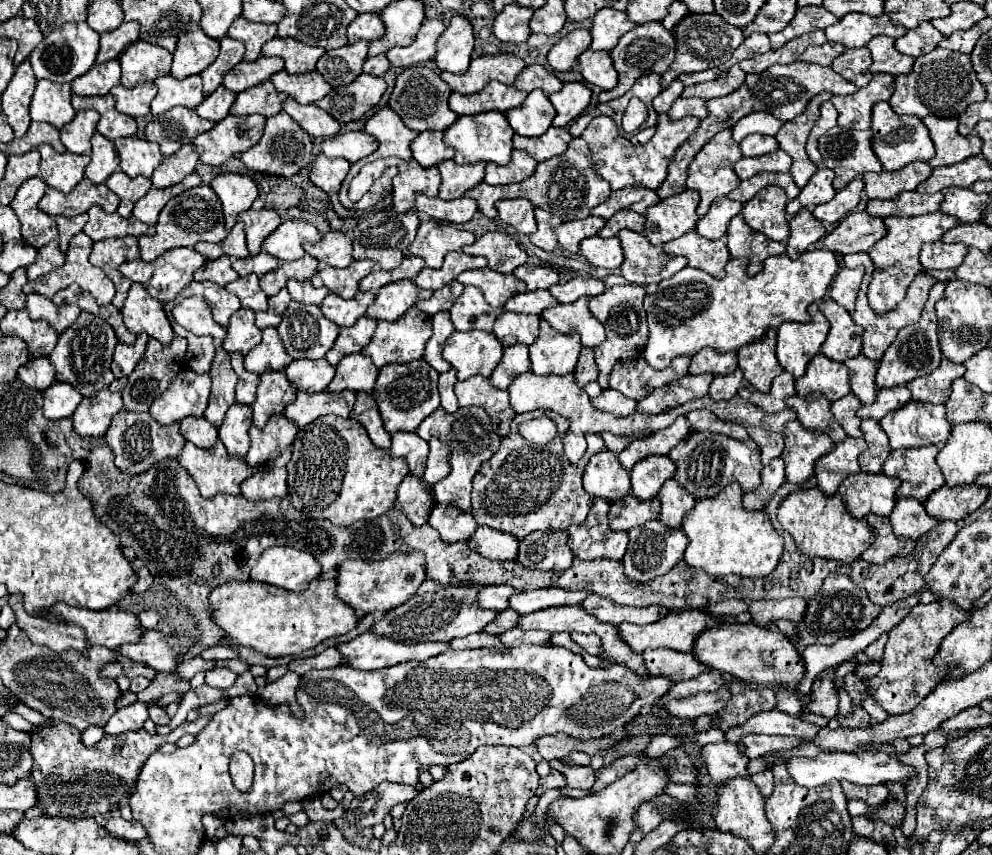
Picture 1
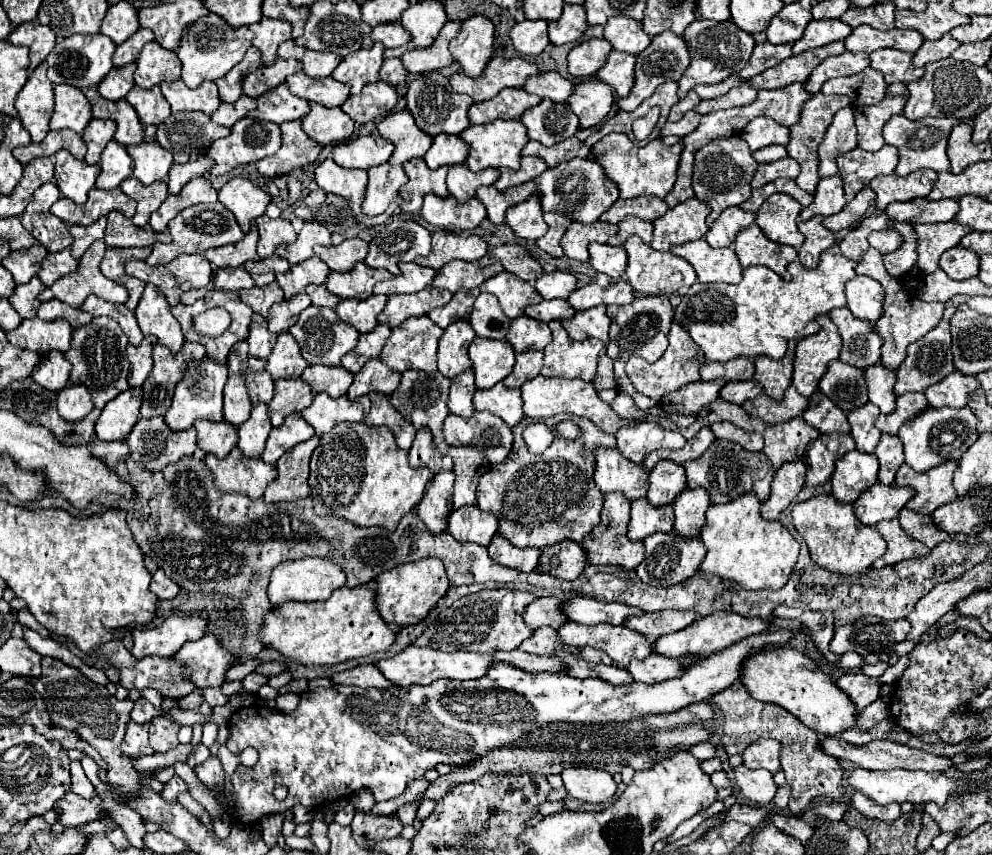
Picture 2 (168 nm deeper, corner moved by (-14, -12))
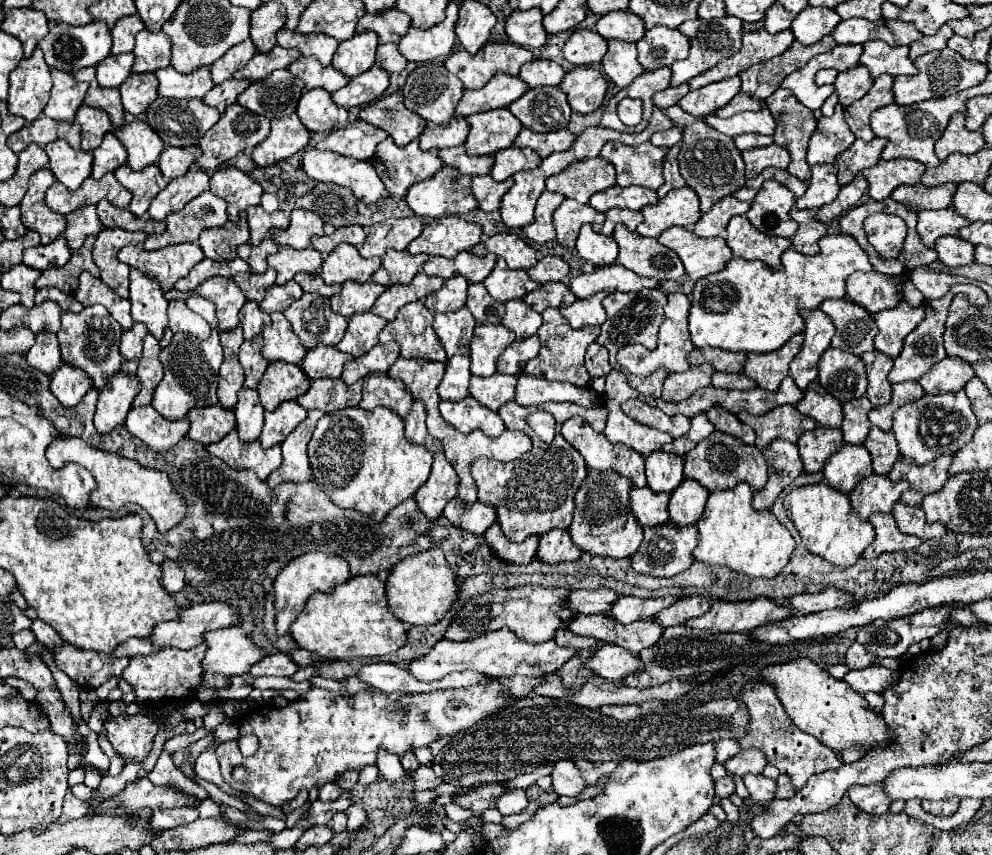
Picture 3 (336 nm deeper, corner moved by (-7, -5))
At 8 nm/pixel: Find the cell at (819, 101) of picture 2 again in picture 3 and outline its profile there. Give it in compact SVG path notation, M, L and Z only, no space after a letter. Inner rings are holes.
M777 89L769 99L767 107L777 121L775 143L791 153L791 163L787 171L797 179L805 181L811 177L809 165L805 161L807 141L817 127L817 119L809 107L799 103L791 91Z

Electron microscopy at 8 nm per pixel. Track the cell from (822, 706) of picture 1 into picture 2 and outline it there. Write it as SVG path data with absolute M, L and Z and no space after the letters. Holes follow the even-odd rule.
M862 672L844 674L842 678L838 678L838 686L852 698L858 712L862 712L868 704L872 704L880 696L882 688L878 678L868 678Z

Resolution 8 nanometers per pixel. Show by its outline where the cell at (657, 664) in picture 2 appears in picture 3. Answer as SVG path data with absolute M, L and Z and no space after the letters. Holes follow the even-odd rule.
M603 645L589 661L587 665L593 669L595 675L601 675L611 681L619 681L627 675L633 675L635 671L641 671L643 663L639 663L639 657L631 651L617 647L617 645Z

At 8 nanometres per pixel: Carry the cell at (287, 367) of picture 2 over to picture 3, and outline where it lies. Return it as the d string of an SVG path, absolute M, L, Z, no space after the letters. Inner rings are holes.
M283 313L271 315L271 325L263 329L265 345L261 349L261 355L273 363L273 361L285 361L285 363L299 363L307 349L301 345L301 341L291 331L289 321L283 317Z

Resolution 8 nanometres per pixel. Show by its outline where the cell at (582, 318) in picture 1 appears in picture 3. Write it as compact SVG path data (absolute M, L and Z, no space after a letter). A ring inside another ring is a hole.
M599 291L599 293L591 295L589 299L577 299L571 307L561 309L561 313L569 321L571 329L583 329L583 327L591 327L591 325L601 325L607 319L605 309L601 305L605 295L607 295L605 291Z

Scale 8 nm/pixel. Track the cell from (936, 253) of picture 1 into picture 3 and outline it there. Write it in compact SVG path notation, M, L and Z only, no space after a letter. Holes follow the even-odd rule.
M953 235L953 237L941 237L935 243L935 251L939 255L939 261L947 267L963 267L973 263L973 245L965 239Z

